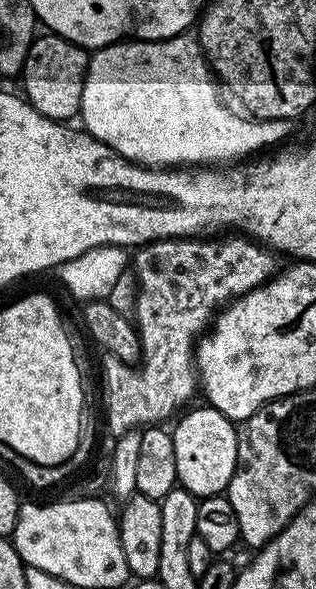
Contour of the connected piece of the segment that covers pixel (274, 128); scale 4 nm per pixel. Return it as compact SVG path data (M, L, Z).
M193 34L173 36L169 40L133 38L128 42L96 49L89 57L81 99L79 120L82 120L80 123L84 131L118 152L124 160L147 168L221 166L226 162L240 161L245 158L240 156L248 152L280 145L280 140L295 127L294 121L249 119L240 111L232 112L217 93L219 84L201 51L200 39L196 35L189 35Z

